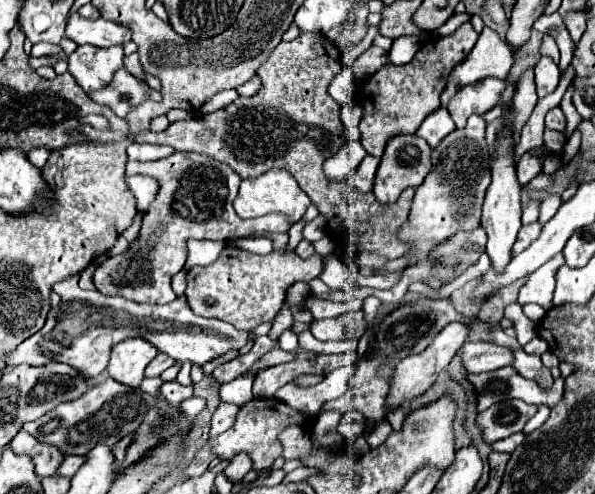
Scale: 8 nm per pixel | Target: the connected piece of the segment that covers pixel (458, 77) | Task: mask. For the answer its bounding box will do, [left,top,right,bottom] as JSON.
[440,27,514,107]

